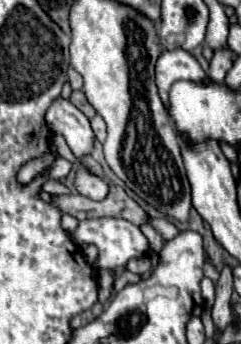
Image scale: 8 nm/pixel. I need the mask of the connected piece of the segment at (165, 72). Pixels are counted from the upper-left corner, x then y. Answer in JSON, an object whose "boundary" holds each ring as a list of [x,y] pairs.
{"boundary":[[[161,50],[161,58],[157,58],[157,74],[155,82],[161,94],[163,106],[169,110],[169,86],[177,80],[189,80],[189,82],[201,82],[201,78],[207,78],[199,62],[191,56],[187,50]]]}

